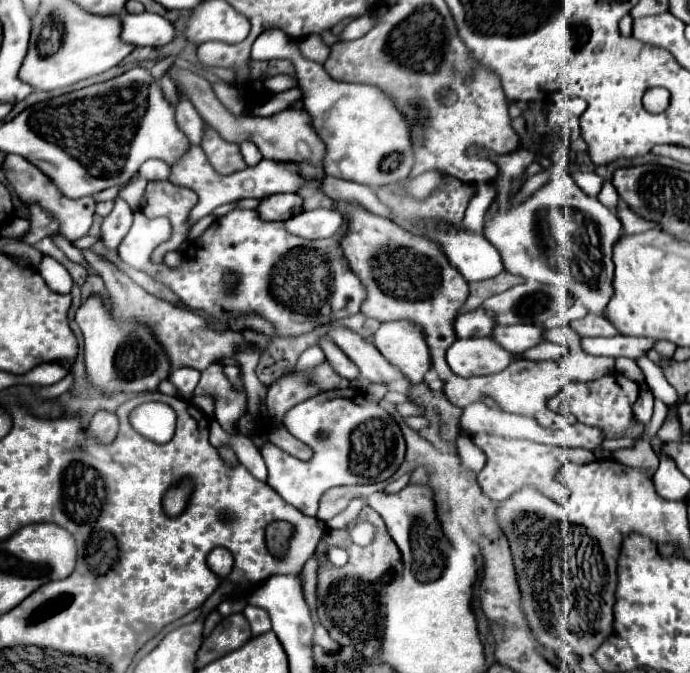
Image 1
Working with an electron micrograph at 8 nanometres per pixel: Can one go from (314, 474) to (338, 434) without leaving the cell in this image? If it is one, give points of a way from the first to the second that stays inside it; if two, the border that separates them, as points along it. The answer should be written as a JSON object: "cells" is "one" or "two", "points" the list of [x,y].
{"cells":"one","points":[[338,457]]}

